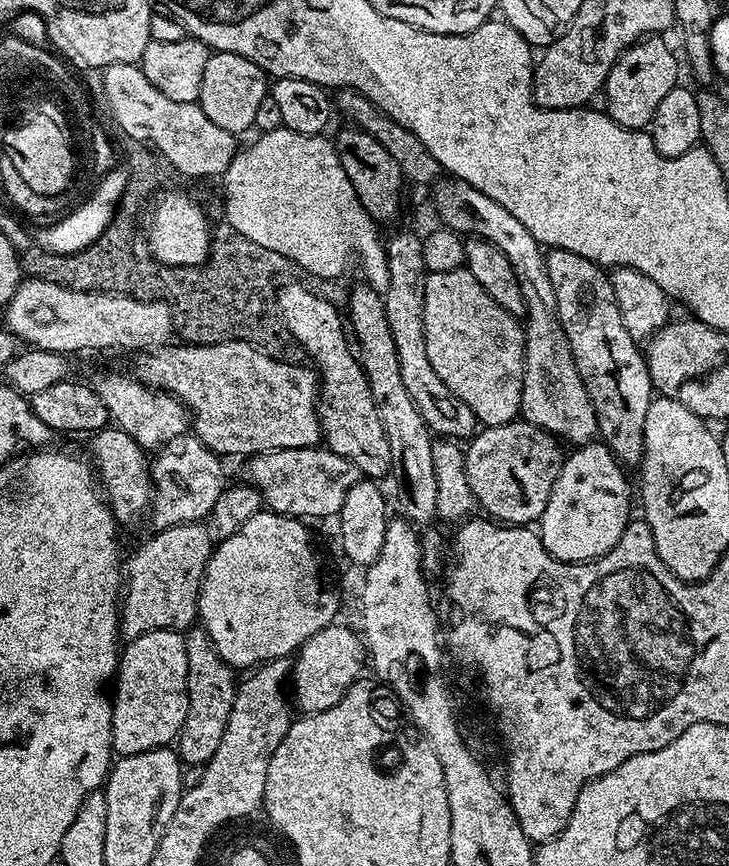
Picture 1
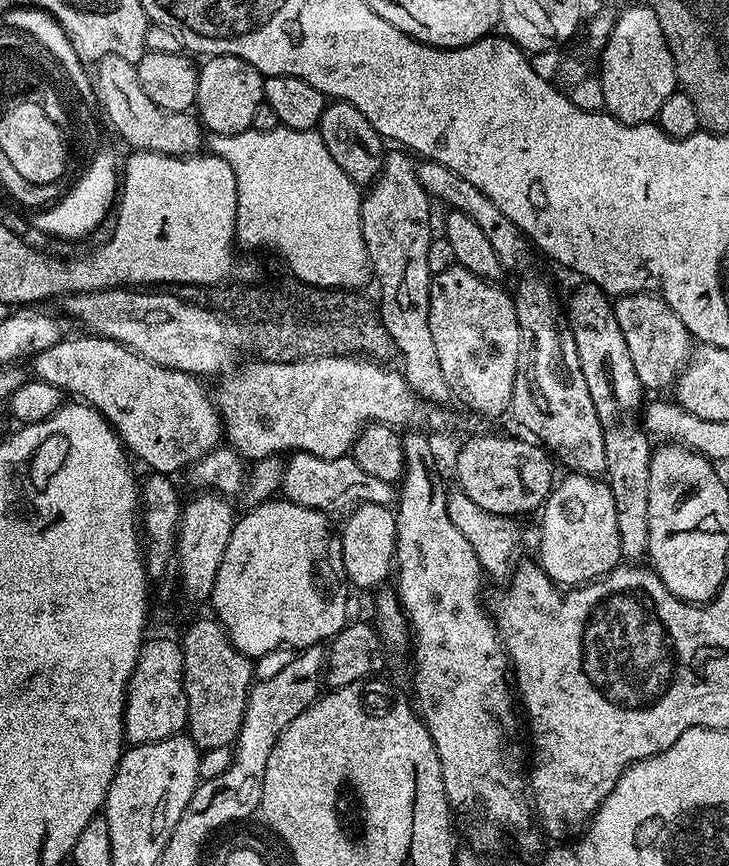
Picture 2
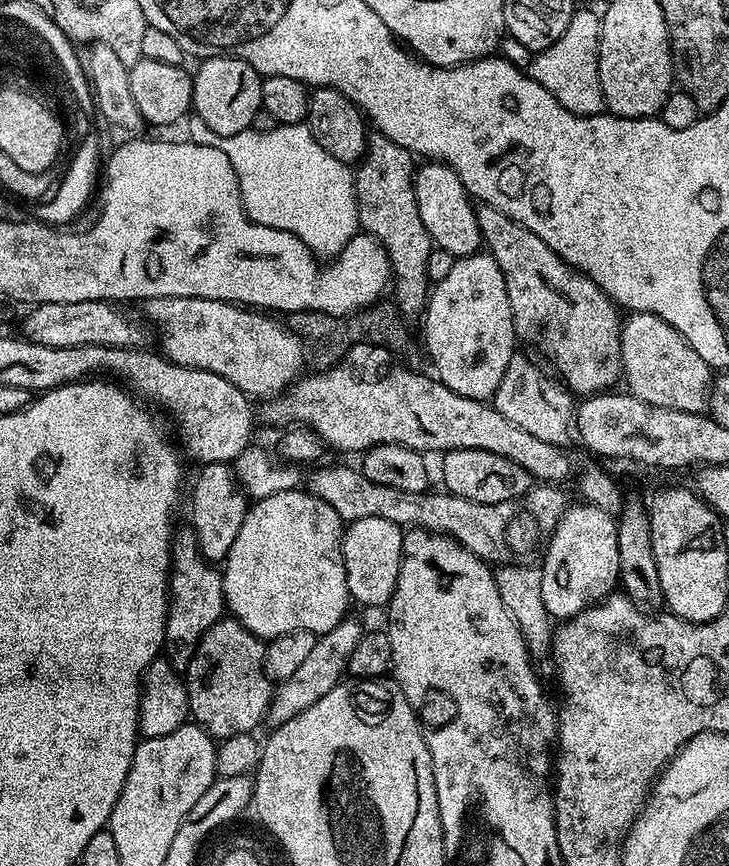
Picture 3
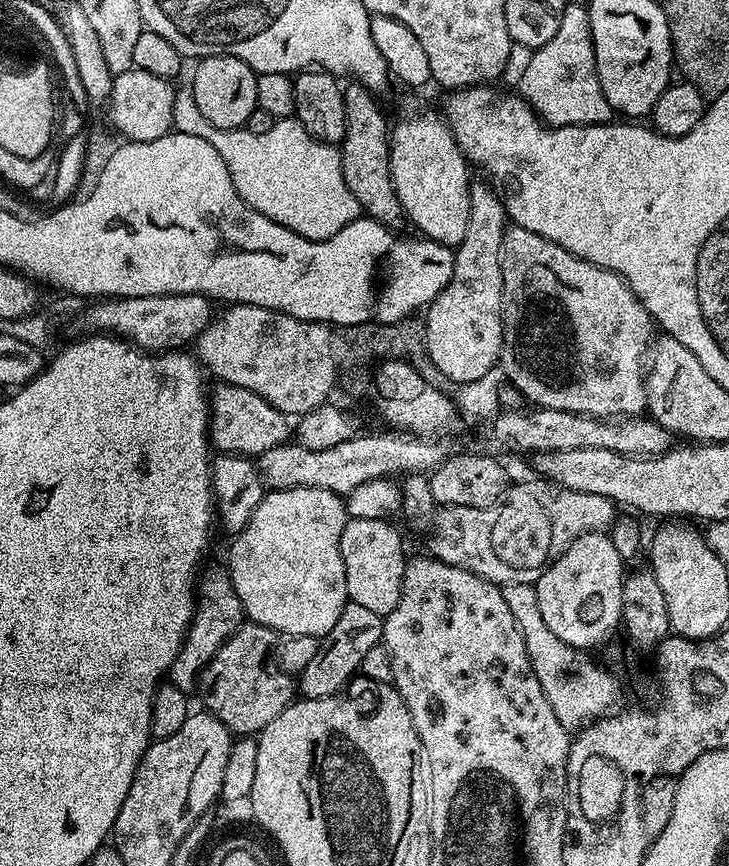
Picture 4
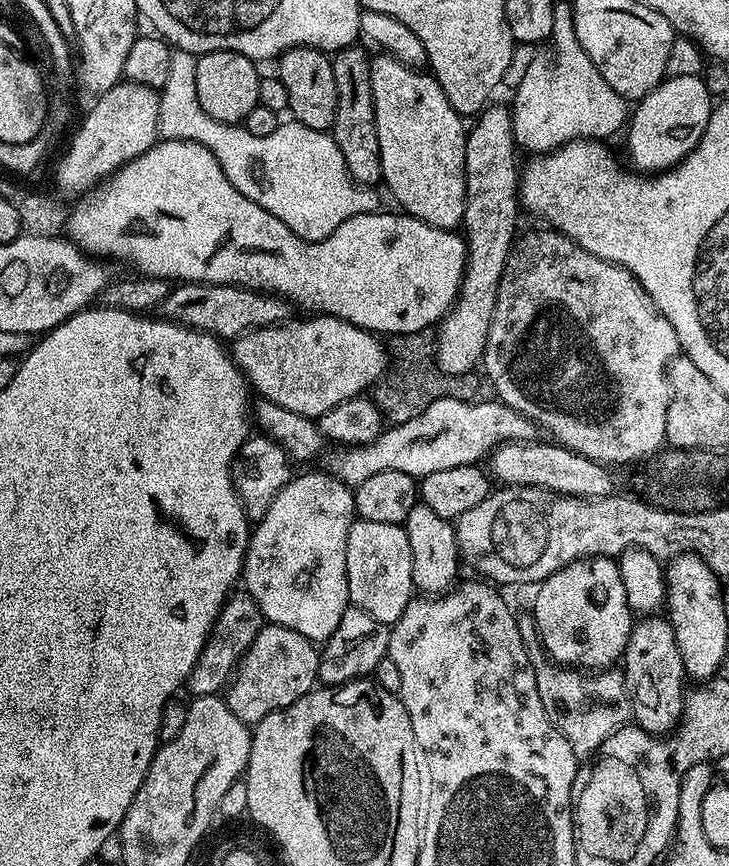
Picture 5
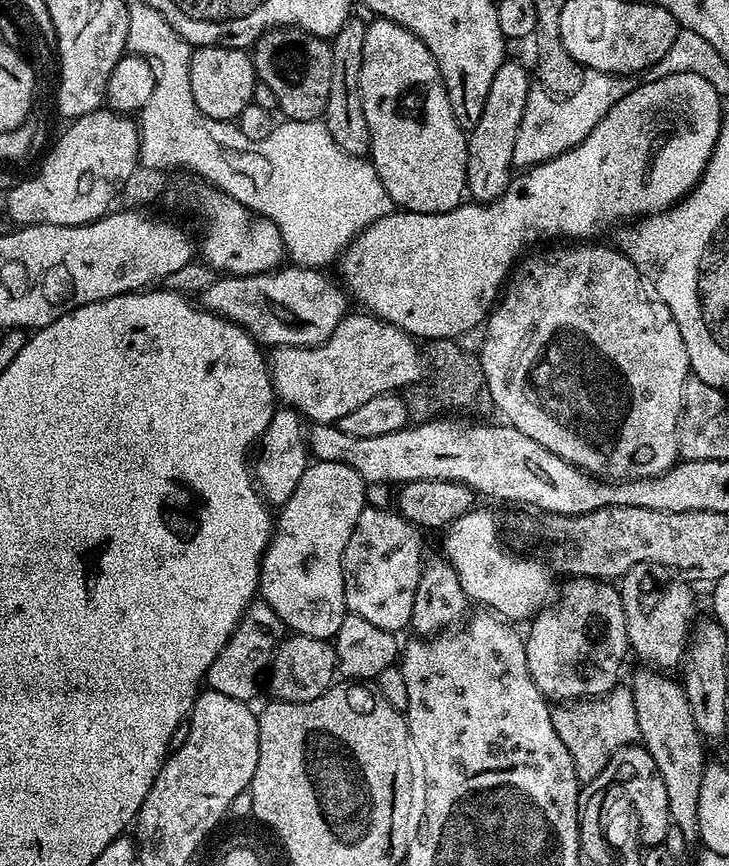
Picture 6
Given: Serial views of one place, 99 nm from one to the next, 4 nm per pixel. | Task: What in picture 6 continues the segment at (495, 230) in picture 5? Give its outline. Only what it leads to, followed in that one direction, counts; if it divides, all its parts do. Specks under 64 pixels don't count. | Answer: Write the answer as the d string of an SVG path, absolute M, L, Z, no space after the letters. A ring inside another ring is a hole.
M512 58L505 59L498 74L494 74L494 82L490 82L490 94L486 94L486 106L482 106L482 118L478 118L478 126L467 133L466 192L473 201L496 200L511 184L514 175L514 138L518 138L518 126L522 126L526 98L533 86L534 80L529 69L527 72L522 65L515 64Z

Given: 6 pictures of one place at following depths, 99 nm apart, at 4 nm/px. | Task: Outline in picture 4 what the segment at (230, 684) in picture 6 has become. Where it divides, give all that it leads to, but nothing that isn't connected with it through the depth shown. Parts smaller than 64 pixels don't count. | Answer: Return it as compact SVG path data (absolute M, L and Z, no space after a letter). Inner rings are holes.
M227 567L207 568L203 569L198 582L193 618L185 642L169 668L169 683L189 694L195 691L205 665L216 656L225 641L246 623L242 598L238 598L238 590L234 590L234 582L229 578Z

